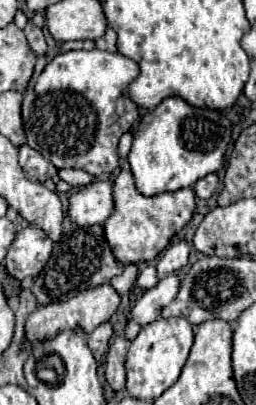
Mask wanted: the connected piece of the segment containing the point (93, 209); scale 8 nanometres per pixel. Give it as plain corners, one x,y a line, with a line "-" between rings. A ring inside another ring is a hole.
93,181
69,197
69,217
79,227
105,223
115,211
111,181

